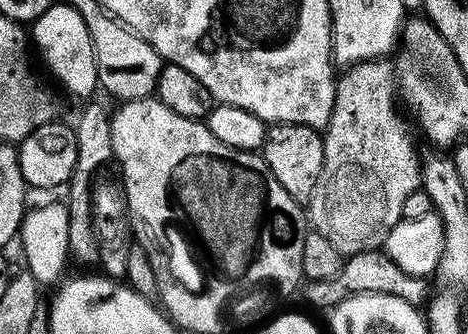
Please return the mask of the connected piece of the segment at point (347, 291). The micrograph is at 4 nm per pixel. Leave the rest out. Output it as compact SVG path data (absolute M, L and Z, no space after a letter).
M372 249L371 251L363 251L362 253L350 253L342 260L341 270L331 279L323 279L322 281L309 281L304 286L305 297L317 309L328 310L341 302L345 297L350 297L353 293L378 293L379 295L395 295L395 299L403 299L407 303L418 307L426 304L427 298L430 296L430 282L423 277L416 277L407 271L403 271L403 267L399 267L399 263L395 263L381 249Z

